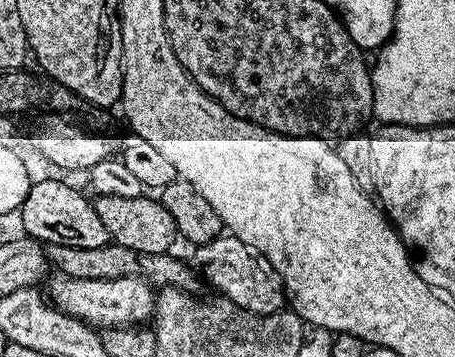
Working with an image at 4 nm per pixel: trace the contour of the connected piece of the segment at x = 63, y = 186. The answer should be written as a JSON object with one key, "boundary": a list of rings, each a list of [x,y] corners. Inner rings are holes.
{"boundary":[[[39,179],[32,184],[26,201],[18,212],[23,234],[45,245],[74,245],[82,249],[98,249],[109,243],[106,225],[98,218],[95,202],[87,199],[76,187],[60,179]]]}

